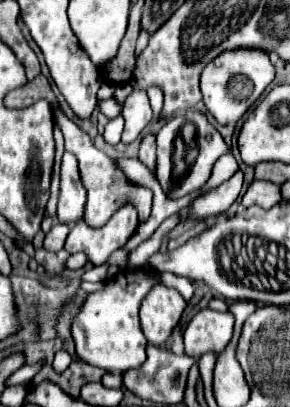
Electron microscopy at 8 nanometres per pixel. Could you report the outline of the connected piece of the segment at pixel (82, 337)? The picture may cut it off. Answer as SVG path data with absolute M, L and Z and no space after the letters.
M144 267L120 269L114 277L108 277L104 281L104 289L90 293L74 317L70 333L76 345L76 355L88 365L120 375L128 369L134 369L136 365L142 365L146 361L148 341L142 333L138 311L142 299L160 283L160 275Z

